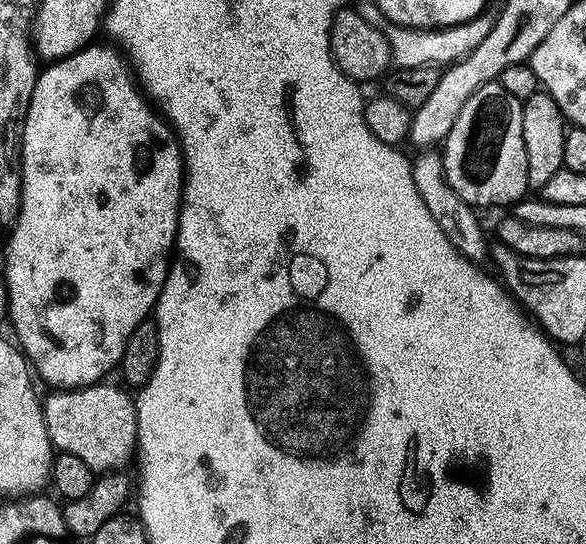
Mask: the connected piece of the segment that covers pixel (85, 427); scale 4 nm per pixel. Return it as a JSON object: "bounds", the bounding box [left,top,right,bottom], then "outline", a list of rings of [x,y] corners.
{"bounds":[42,382,139,474],"outline":[[[100,382],[91,384],[88,388],[72,388],[70,390],[55,390],[51,397],[42,401],[43,417],[47,433],[51,439],[52,449],[60,453],[68,452],[76,455],[85,462],[85,466],[91,468],[95,474],[106,474],[124,467],[127,459],[134,457],[137,452],[137,437],[139,434],[139,423],[135,420],[135,400],[127,397],[122,392],[124,389],[118,383]]]}

